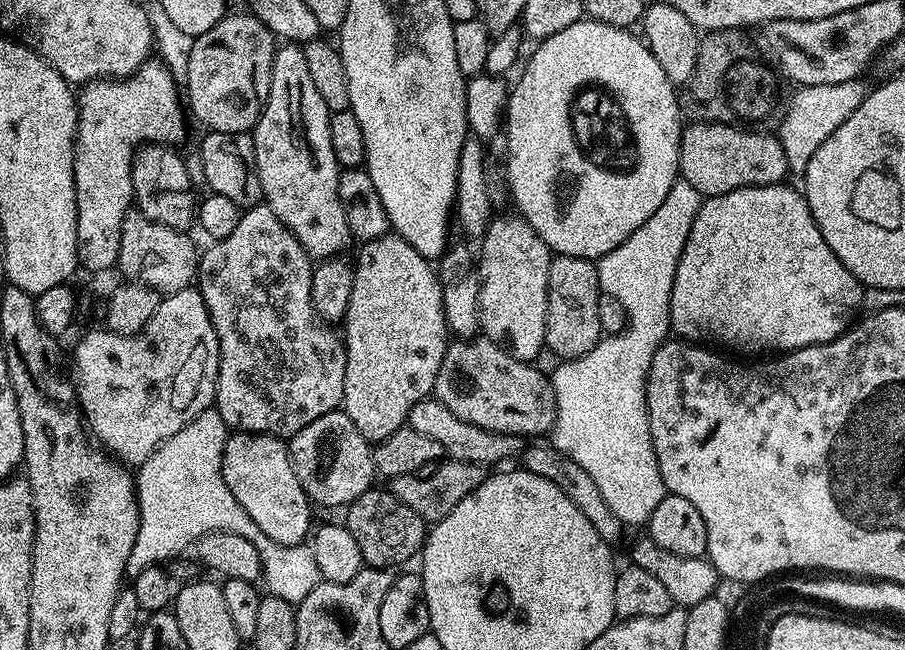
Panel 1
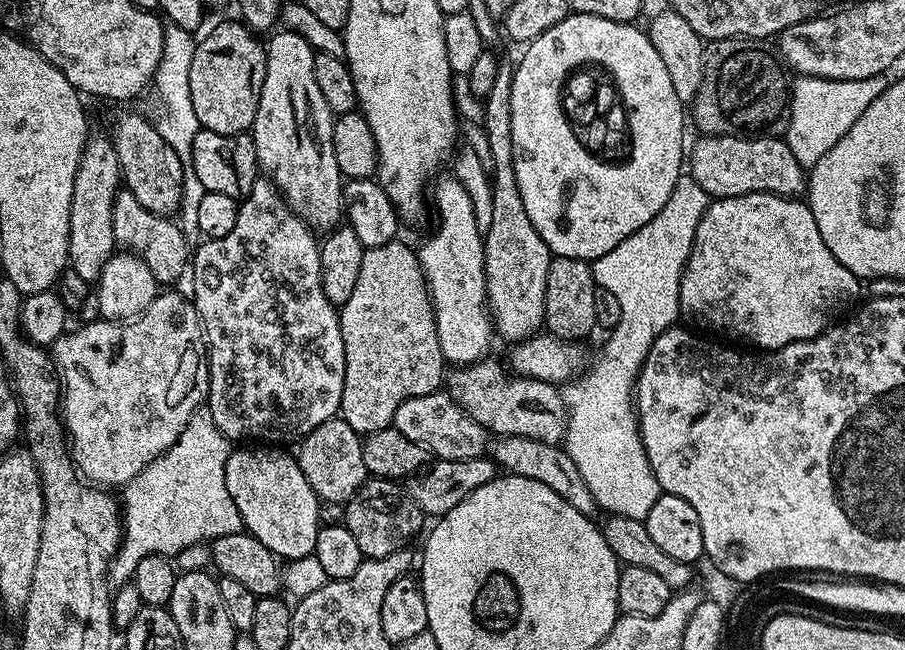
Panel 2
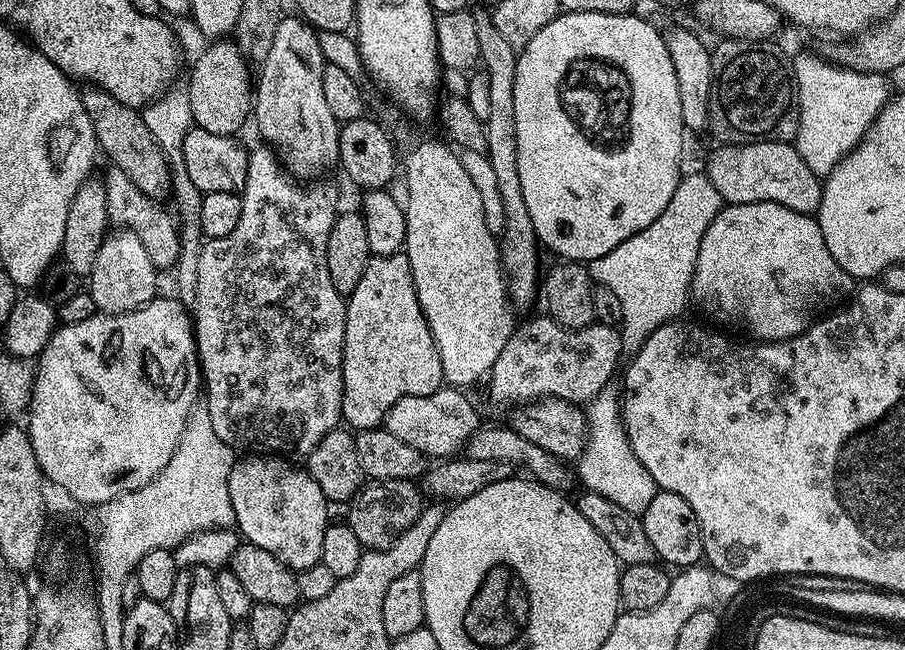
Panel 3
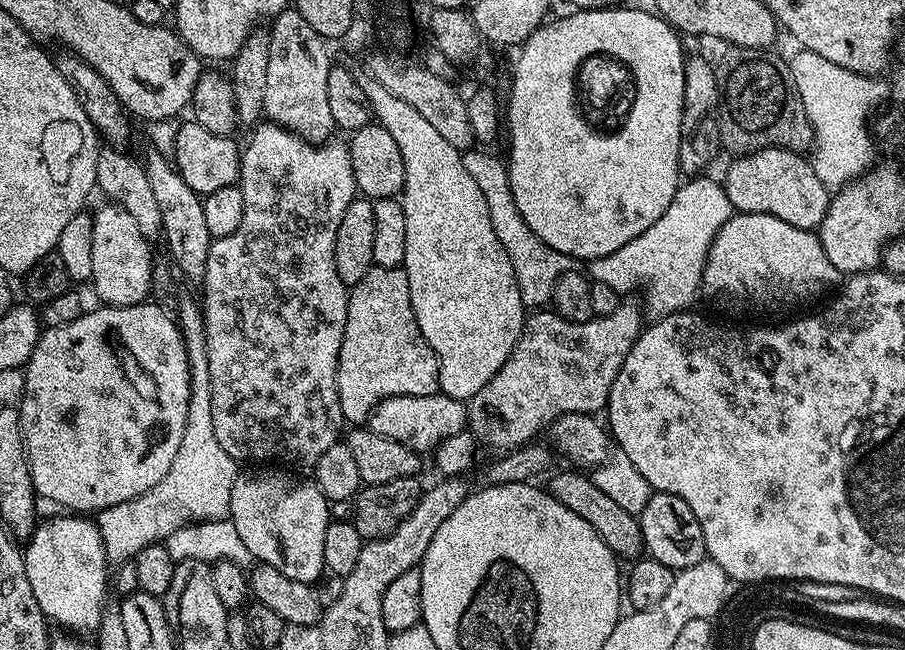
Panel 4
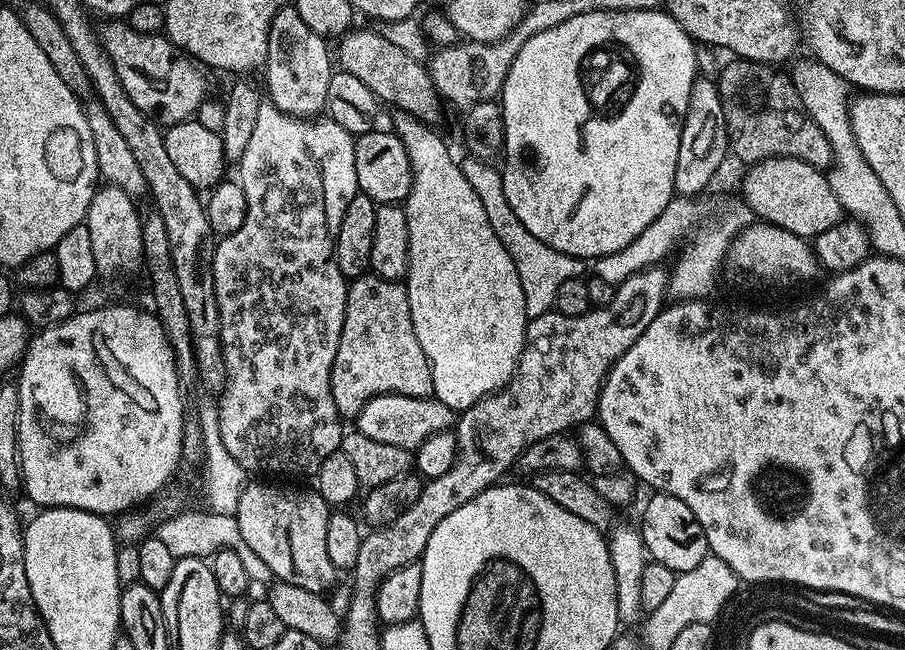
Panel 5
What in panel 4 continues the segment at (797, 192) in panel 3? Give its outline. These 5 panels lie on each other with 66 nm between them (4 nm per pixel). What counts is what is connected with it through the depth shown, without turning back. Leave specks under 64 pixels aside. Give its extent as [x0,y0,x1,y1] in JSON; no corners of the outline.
[722,148,830,229]

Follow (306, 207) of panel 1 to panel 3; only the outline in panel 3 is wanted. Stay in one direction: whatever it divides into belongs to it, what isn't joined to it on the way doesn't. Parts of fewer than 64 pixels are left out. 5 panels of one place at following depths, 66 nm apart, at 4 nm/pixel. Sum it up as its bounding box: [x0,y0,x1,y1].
[254,14,340,178]

